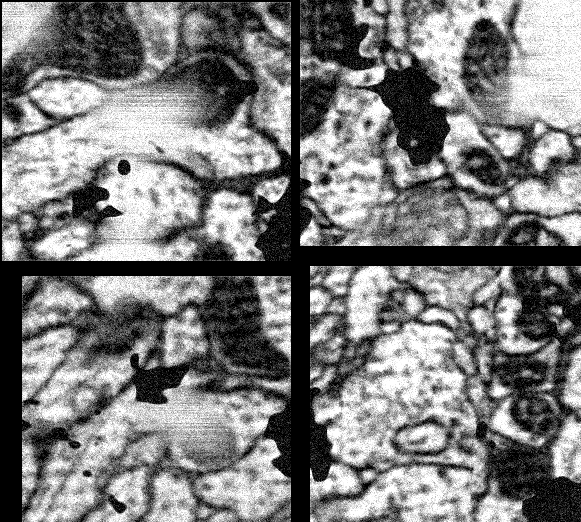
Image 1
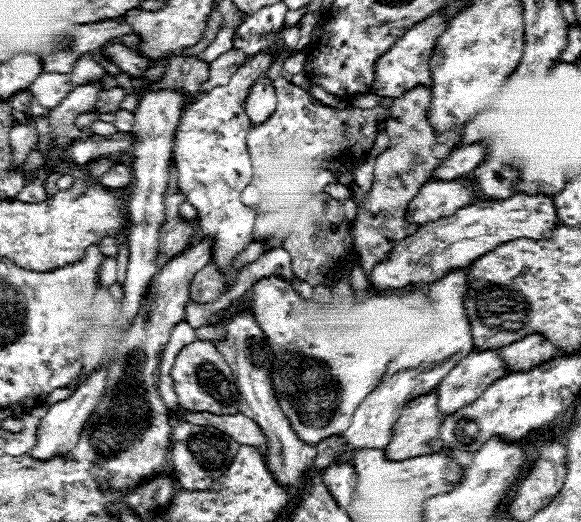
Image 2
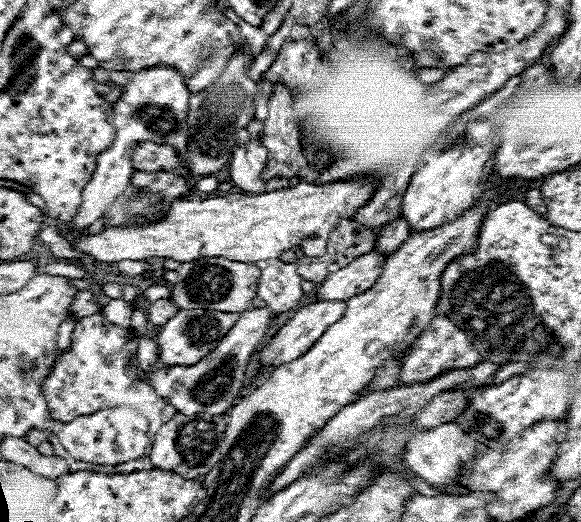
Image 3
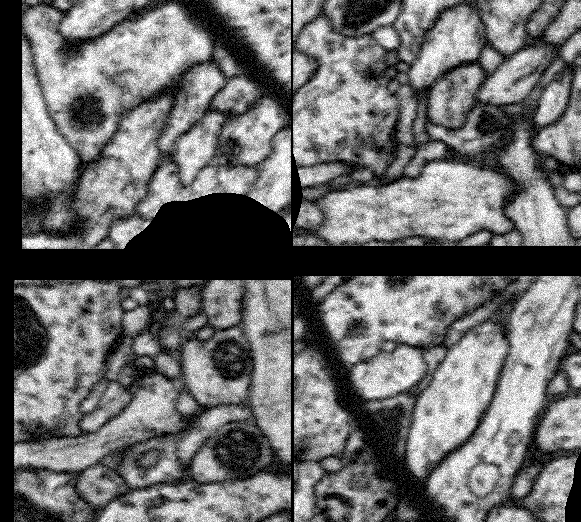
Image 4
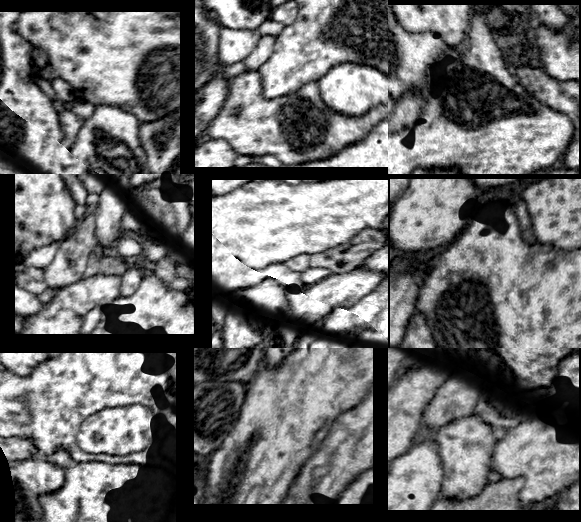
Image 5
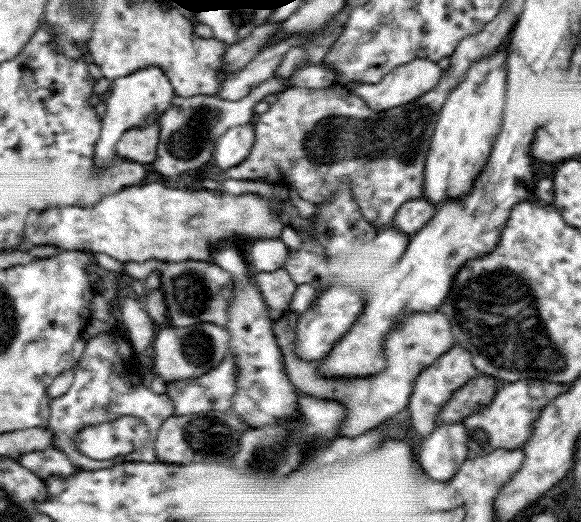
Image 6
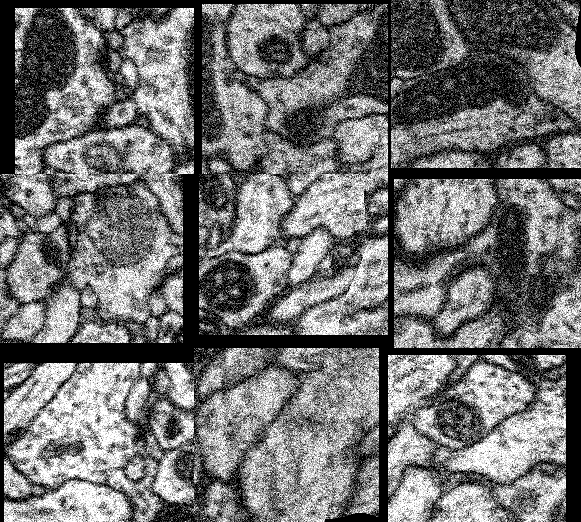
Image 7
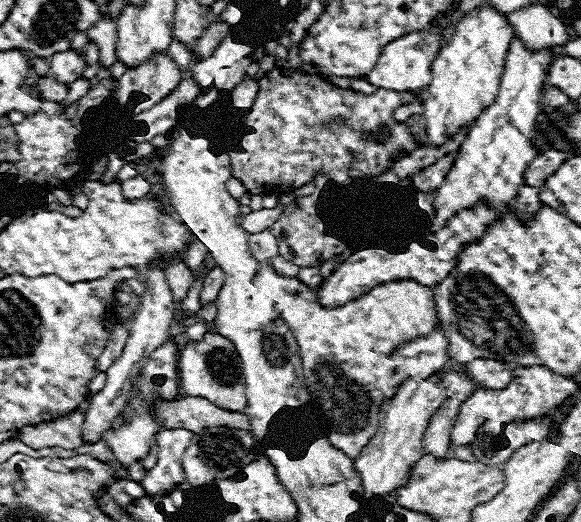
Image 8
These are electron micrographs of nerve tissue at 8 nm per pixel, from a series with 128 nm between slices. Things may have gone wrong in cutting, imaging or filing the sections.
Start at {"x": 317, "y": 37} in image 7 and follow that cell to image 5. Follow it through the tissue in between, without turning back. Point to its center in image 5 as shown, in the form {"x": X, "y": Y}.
{"x": 288, "y": 13}

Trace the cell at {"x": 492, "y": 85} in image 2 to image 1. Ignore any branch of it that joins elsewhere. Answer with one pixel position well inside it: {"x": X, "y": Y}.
{"x": 141, "y": 197}

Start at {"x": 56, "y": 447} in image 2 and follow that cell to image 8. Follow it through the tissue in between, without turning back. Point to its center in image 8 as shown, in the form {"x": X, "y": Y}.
{"x": 150, "y": 329}

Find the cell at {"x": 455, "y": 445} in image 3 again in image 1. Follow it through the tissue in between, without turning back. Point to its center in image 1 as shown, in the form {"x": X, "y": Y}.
{"x": 172, "y": 511}

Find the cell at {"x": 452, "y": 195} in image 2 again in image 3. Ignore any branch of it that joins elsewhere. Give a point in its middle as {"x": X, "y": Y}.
{"x": 357, "y": 277}

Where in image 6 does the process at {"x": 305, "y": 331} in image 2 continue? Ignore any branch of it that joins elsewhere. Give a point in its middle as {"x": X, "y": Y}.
{"x": 412, "y": 346}

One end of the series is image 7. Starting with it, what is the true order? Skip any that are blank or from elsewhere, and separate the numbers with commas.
7, 1, 5, 3, 6, 4, 8, 2

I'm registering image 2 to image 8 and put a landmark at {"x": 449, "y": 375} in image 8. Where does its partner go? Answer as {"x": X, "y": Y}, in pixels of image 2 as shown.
{"x": 459, "y": 374}

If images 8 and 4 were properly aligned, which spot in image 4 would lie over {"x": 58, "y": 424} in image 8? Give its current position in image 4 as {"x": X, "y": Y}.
{"x": 65, "y": 431}

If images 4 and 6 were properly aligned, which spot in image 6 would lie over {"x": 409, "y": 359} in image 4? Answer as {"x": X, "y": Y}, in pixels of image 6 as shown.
{"x": 434, "y": 63}

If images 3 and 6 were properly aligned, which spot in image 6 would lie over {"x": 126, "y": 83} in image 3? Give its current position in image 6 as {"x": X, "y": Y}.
{"x": 122, "y": 90}

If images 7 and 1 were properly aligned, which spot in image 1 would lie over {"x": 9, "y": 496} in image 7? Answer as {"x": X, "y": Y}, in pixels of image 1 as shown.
{"x": 337, "y": 489}

